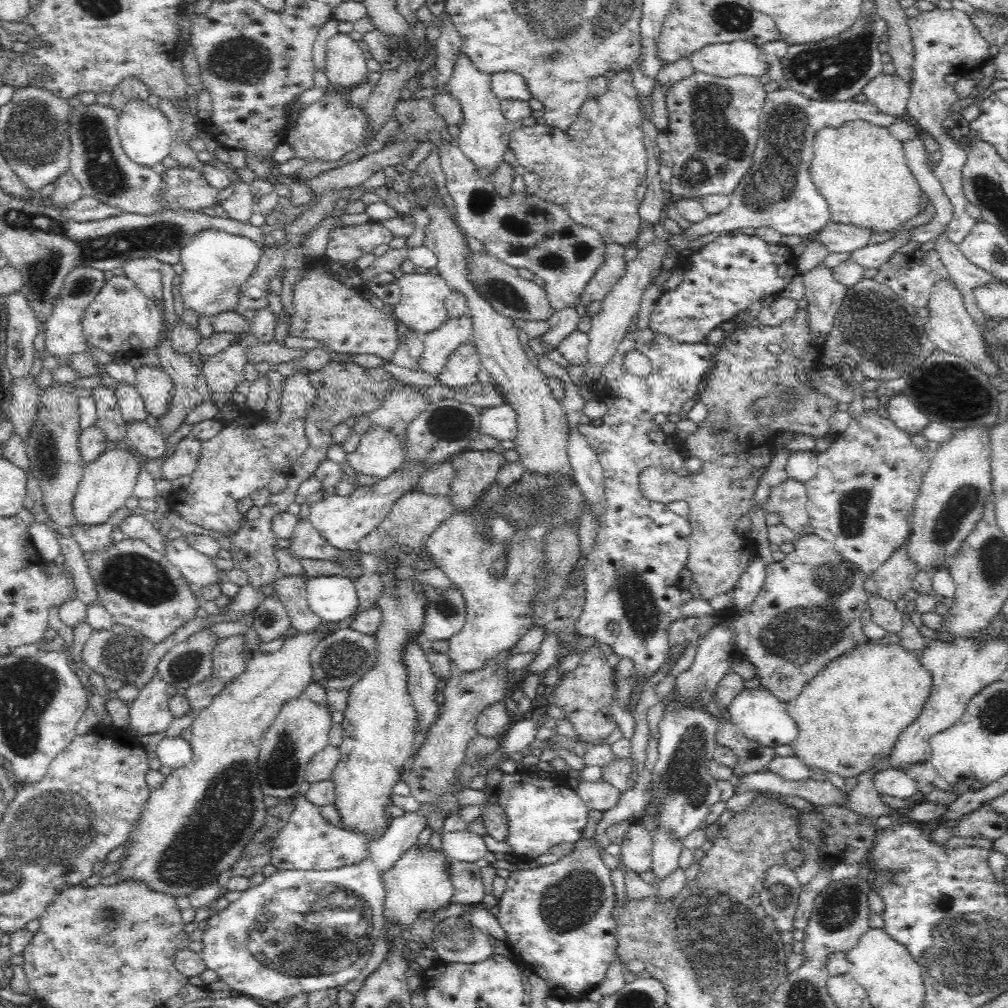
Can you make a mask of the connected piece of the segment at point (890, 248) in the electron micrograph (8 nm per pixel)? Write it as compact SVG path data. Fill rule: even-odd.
M911 228L908 231L902 231L898 236L882 244L867 245L852 253L849 260L862 264L867 269L878 269L882 264L888 262L896 253L896 250L910 243L910 232L916 230Z

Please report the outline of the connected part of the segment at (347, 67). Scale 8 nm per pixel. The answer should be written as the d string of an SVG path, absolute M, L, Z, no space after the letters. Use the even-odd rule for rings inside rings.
M336 33L327 40L324 73L332 86L358 86L366 82L366 57L348 33Z

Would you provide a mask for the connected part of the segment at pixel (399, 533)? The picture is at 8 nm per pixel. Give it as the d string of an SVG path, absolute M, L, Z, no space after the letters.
M411 491L405 493L401 498L394 501L391 511L384 517L384 520L371 530L360 542L358 550L362 553L373 553L374 551L385 551L391 543L395 545L410 546L411 549L418 550L423 545L423 541L444 522L444 520L454 516L454 508L451 505L449 496L438 494L429 496L424 492Z

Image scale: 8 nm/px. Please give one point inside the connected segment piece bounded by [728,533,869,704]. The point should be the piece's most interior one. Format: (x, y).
(807, 613)

